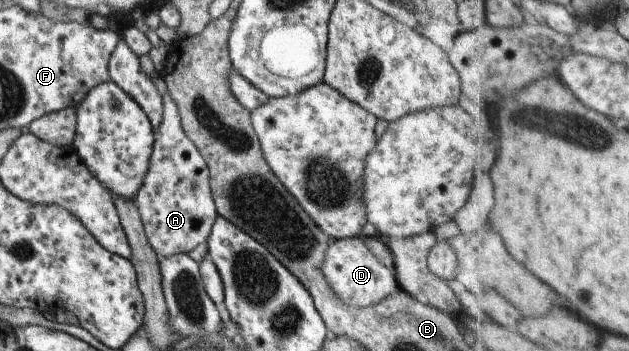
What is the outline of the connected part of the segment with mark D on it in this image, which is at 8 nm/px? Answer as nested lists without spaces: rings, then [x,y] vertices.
[[[360,236],[330,240],[322,260],[322,274],[338,300],[352,308],[366,308],[398,290],[393,272],[370,254]]]

